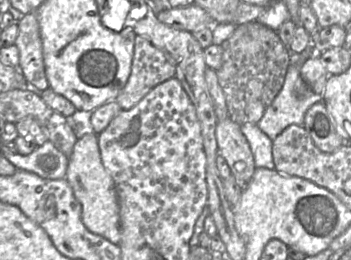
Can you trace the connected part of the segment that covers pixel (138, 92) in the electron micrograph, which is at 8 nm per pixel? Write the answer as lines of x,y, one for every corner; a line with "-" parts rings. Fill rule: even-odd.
136,35
131,73
115,101
128,110
158,84
175,77
176,68
167,55
147,38

